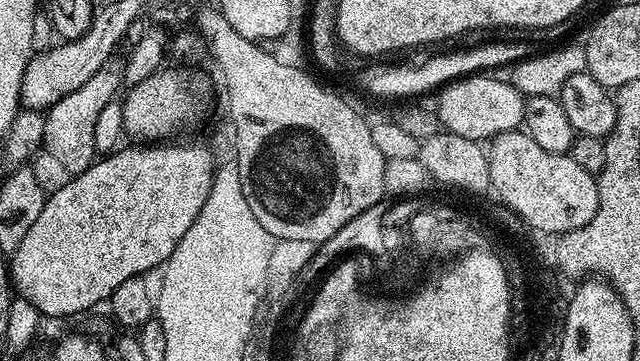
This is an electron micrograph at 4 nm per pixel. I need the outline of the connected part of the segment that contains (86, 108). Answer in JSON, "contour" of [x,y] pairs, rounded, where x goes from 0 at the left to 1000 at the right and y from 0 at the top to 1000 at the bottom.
{"contour":[[[153,211],[139,213],[131,235],[103,260],[92,283],[86,283],[72,305],[70,363],[66,368],[66,410],[103,476],[103,488],[125,485],[147,452],[152,421],[148,413],[148,349],[159,305],[181,277],[183,263],[170,247],[166,258],[152,258]]]}

